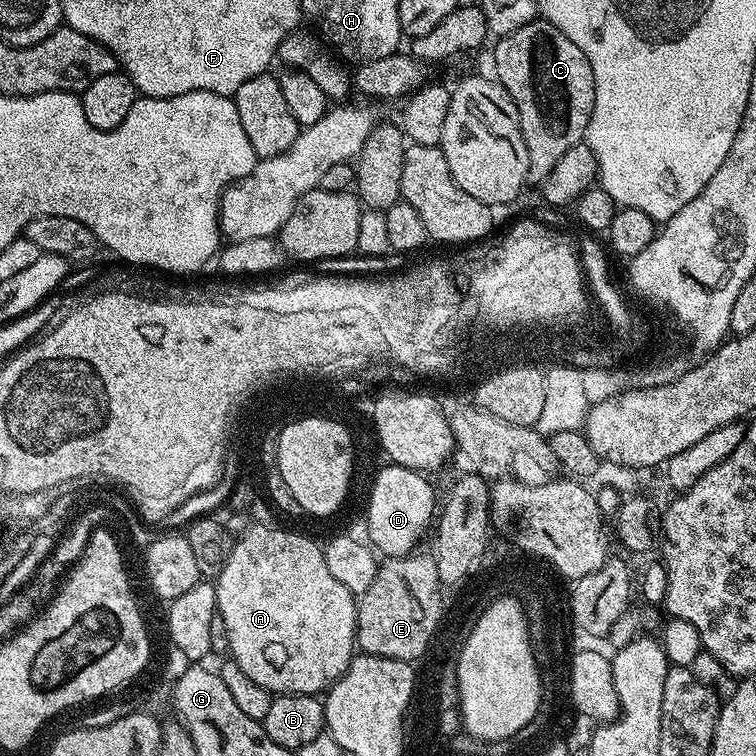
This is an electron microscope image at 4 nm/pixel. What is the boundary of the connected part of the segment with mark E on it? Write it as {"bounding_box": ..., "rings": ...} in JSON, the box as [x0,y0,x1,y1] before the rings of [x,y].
{"bounding_box":[356,550,440,660],"rings":[[[423,550],[406,556],[393,556],[381,559],[374,574],[374,582],[371,584],[370,590],[366,590],[358,598],[356,606],[356,648],[365,656],[381,656],[382,658],[390,658],[391,660],[395,660],[398,656],[415,656],[417,652],[420,652],[420,649],[424,648],[425,640],[429,640],[429,632],[432,630],[433,624],[436,623],[437,595],[440,590],[440,587],[436,584],[437,581],[436,557],[429,553],[427,556]]]}

